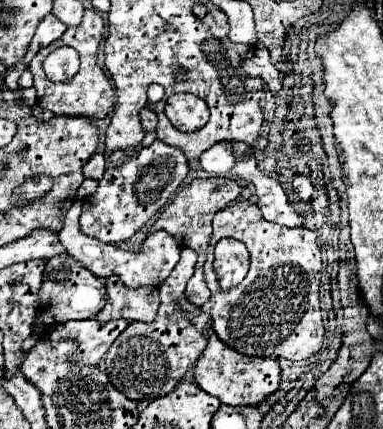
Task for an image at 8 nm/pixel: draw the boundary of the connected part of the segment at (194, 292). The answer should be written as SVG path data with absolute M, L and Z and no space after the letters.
M195 178L191 184L187 184L185 188L181 188L175 194L175 200L163 208L161 216L149 228L149 232L157 232L157 230L169 232L179 242L179 246L185 246L185 248L191 248L197 252L195 274L191 276L191 280L187 282L187 288L185 288L187 300L193 302L195 306L201 306L211 296L209 288L205 286L205 280L203 280L203 262L205 262L205 250L207 250L207 244L211 238L211 220L213 220L215 212L219 212L221 208L225 208L227 204L237 200L239 194L241 194L241 186L235 180L229 180L229 178Z

